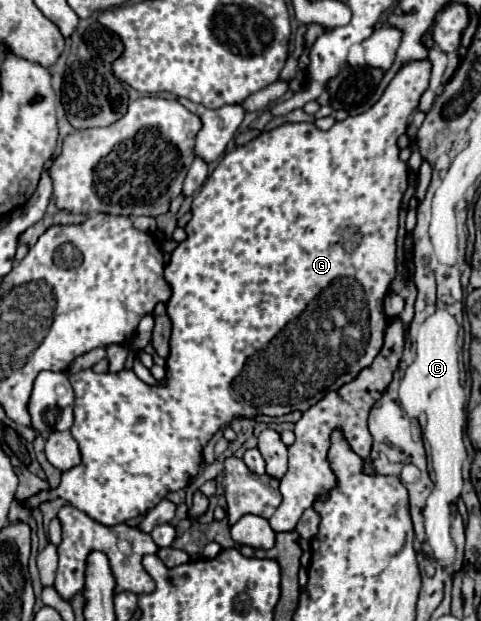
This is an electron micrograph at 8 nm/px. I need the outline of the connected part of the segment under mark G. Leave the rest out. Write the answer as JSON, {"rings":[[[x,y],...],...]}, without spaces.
{"rings":[[[410,62],[406,64],[390,82],[382,98],[364,114],[348,116],[342,122],[336,122],[330,130],[322,132],[314,124],[282,124],[270,132],[262,132],[258,138],[250,140],[244,146],[238,146],[220,160],[216,170],[204,182],[200,194],[192,202],[192,220],[186,226],[188,238],[178,244],[172,252],[170,264],[164,270],[166,282],[172,286],[172,298],[168,300],[168,316],[174,324],[170,336],[170,356],[166,360],[166,384],[148,386],[142,382],[132,369],[120,372],[104,372],[96,374],[94,370],[82,370],[78,374],[70,374],[70,384],[76,392],[74,406],[74,424],[70,428],[74,440],[78,442],[82,462],[66,472],[62,472],[62,482],[54,490],[40,492],[40,500],[62,498],[70,502],[74,508],[88,514],[94,522],[102,526],[116,526],[130,518],[142,516],[152,510],[168,492],[182,490],[190,484],[190,480],[202,468],[202,450],[212,438],[212,434],[222,426],[230,424],[230,420],[240,414],[244,418],[252,416],[284,416],[292,410],[306,412],[312,408],[322,396],[340,386],[352,382],[360,370],[372,364],[374,356],[382,348],[384,340],[384,294],[388,294],[392,280],[396,276],[396,234],[398,234],[398,214],[402,206],[404,190],[408,188],[408,164],[398,158],[398,138],[408,128],[410,114],[418,108],[420,96],[426,92],[430,82],[430,62]]]}

